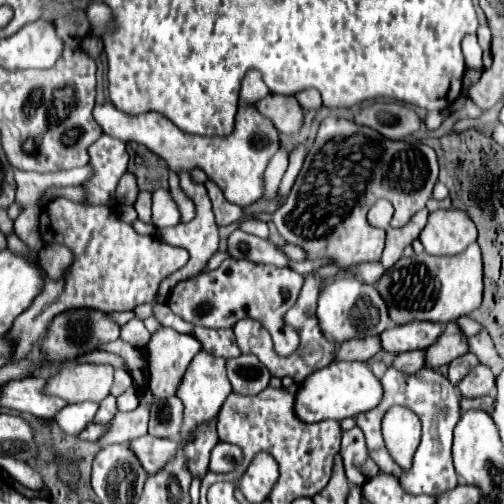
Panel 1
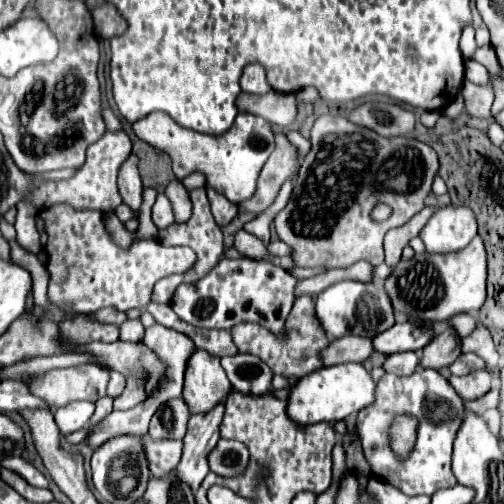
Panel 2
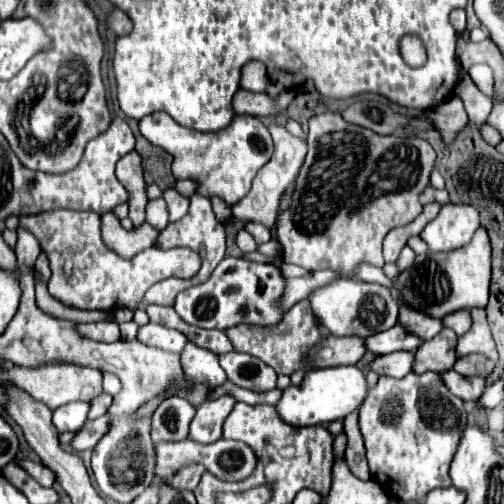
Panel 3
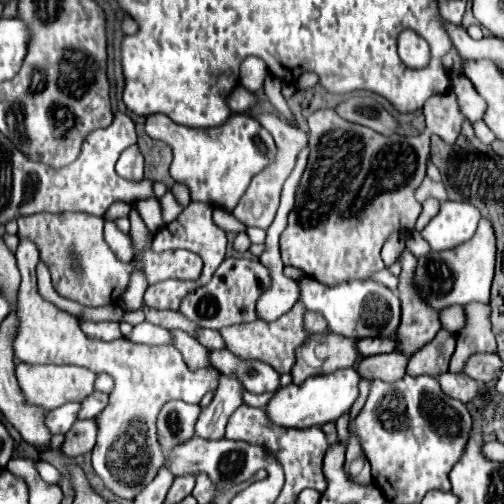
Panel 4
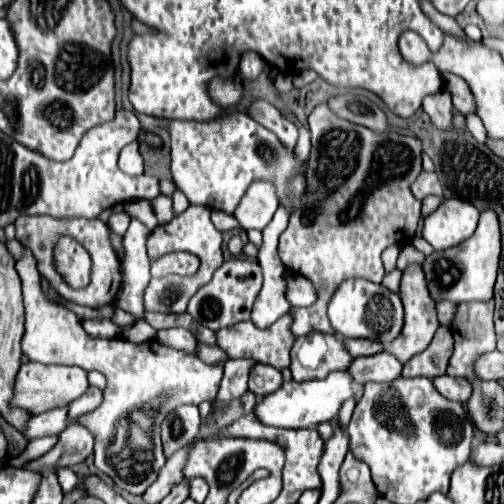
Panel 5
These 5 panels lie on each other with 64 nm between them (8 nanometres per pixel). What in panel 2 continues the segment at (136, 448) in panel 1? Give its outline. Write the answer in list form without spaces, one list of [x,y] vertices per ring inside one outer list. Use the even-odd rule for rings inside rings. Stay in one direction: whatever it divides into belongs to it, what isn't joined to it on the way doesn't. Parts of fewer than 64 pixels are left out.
[[[146,436],[142,440],[142,446],[152,476],[164,476],[172,472],[180,462],[182,440],[152,440]]]

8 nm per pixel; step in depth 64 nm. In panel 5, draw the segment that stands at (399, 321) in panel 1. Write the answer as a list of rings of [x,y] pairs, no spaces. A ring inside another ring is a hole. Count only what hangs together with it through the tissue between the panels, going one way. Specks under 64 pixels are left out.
[[[484,210],[480,214],[480,222],[476,232],[464,240],[464,244],[458,244],[456,248],[448,248],[442,252],[432,252],[424,258],[422,270],[428,282],[428,290],[434,302],[448,300],[454,304],[460,302],[486,302],[492,298],[492,288],[496,282],[498,272],[498,260],[500,260],[500,228],[498,228],[498,216],[494,210]]]

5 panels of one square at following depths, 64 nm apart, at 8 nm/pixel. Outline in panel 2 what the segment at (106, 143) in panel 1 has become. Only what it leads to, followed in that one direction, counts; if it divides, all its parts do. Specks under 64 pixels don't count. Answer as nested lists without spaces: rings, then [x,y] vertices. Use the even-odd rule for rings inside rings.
[[[104,132],[104,136],[88,146],[86,152],[86,162],[84,166],[76,172],[74,178],[70,178],[68,182],[48,182],[48,184],[36,184],[36,208],[48,208],[52,204],[60,204],[60,202],[68,202],[78,210],[102,210],[102,212],[114,212],[120,204],[122,198],[118,194],[116,188],[116,176],[120,166],[126,162],[126,158],[130,156],[130,136],[126,132]]]

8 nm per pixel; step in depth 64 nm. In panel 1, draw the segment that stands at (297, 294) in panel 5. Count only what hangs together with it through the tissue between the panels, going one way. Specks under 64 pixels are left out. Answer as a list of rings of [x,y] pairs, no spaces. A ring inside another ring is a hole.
[[[354,276],[336,278],[334,282],[326,284],[318,298],[318,322],[324,336],[336,344],[354,340],[354,338],[368,338],[380,336],[388,324],[388,310],[384,310],[384,300],[374,286],[364,284]]]

